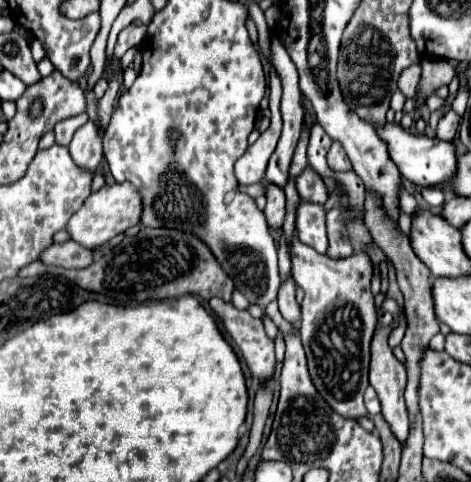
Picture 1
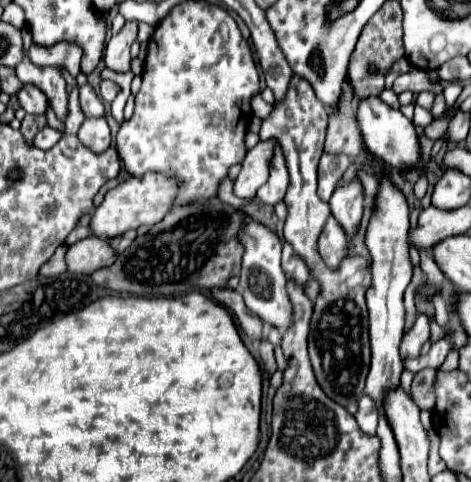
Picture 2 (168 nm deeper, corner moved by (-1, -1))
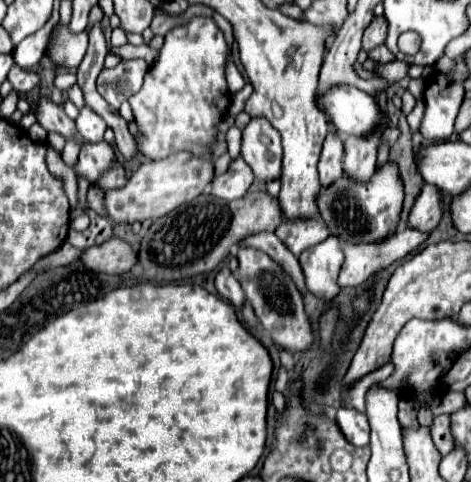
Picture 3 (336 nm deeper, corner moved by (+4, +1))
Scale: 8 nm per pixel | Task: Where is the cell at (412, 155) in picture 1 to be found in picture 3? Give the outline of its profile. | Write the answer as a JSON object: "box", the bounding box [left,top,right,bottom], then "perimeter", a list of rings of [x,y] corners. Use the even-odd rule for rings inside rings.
{"box":[317,85,385,135],"perimeter":[[[337,85],[325,97],[317,95],[317,107],[341,135],[367,135],[377,125],[385,127],[377,101],[353,85]]]}

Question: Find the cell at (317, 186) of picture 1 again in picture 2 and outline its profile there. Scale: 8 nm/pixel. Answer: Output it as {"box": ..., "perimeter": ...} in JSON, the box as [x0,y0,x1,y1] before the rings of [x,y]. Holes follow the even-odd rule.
{"box":[318,155,350,201],"perimeter":[[[322,155],[318,163],[318,197],[322,201],[328,201],[342,177],[342,173],[348,169],[350,159],[346,155]]]}

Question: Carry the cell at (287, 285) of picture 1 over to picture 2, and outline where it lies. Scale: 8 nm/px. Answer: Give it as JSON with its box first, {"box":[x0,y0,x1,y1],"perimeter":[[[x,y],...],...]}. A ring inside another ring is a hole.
{"box":[282,243,310,285],"perimeter":[[[284,243],[284,249],[282,249],[282,269],[284,269],[286,277],[294,279],[294,283],[298,283],[298,285],[302,285],[310,279],[308,267],[296,253],[292,253],[292,247],[288,243]]]}

